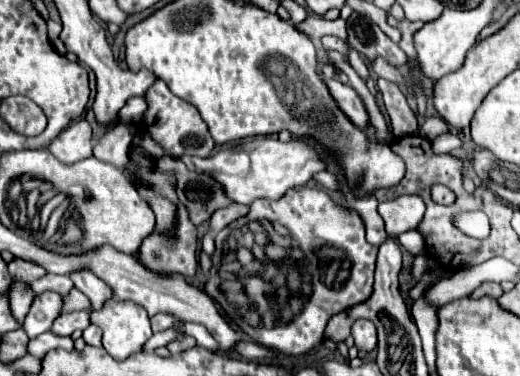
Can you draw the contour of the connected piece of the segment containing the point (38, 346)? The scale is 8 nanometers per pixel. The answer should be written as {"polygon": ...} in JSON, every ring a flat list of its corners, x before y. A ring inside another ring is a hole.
{"polygon":[[44,332,36,338,32,338,28,342,28,352,36,358,42,358,46,352,54,350,54,348,64,348,64,350,72,350,74,348,74,342,70,336,56,336,52,332]]}

